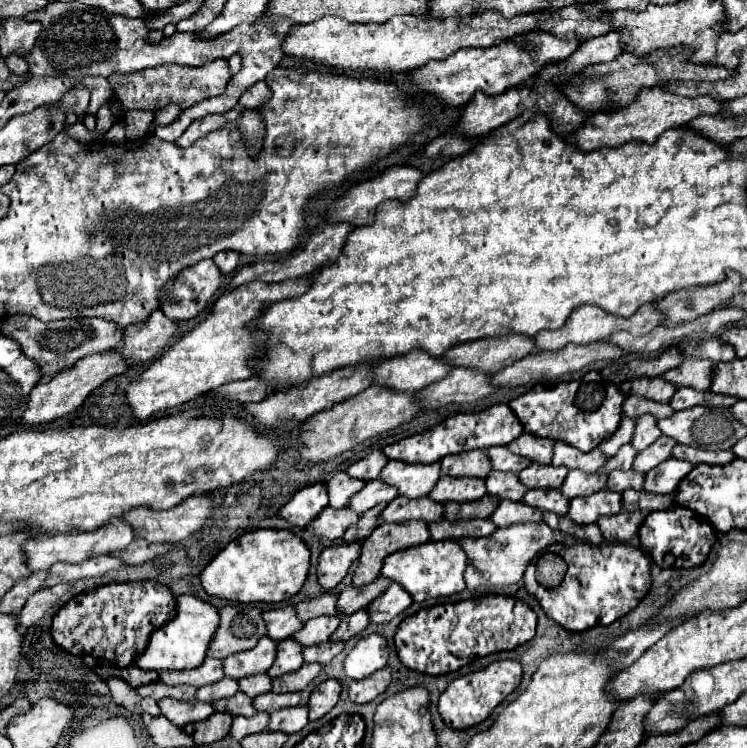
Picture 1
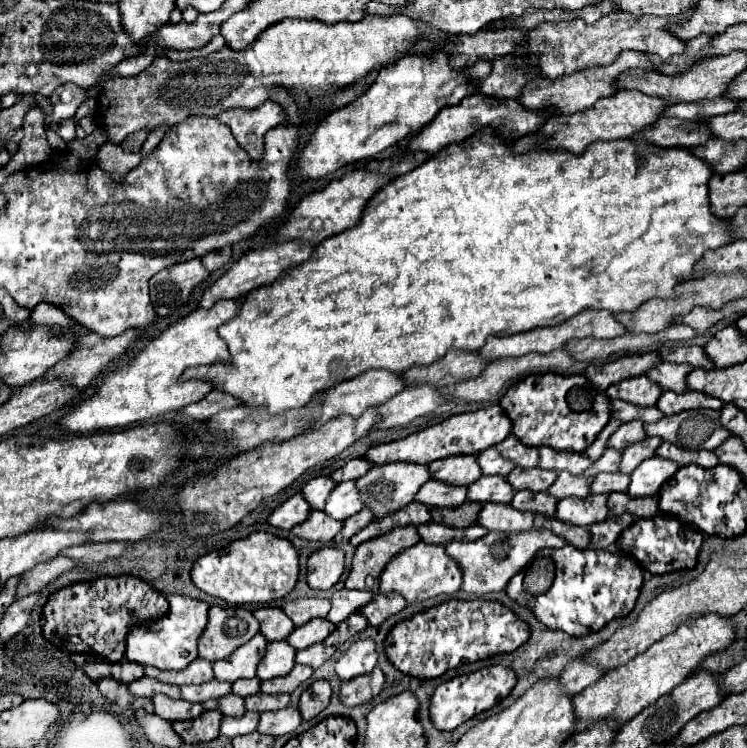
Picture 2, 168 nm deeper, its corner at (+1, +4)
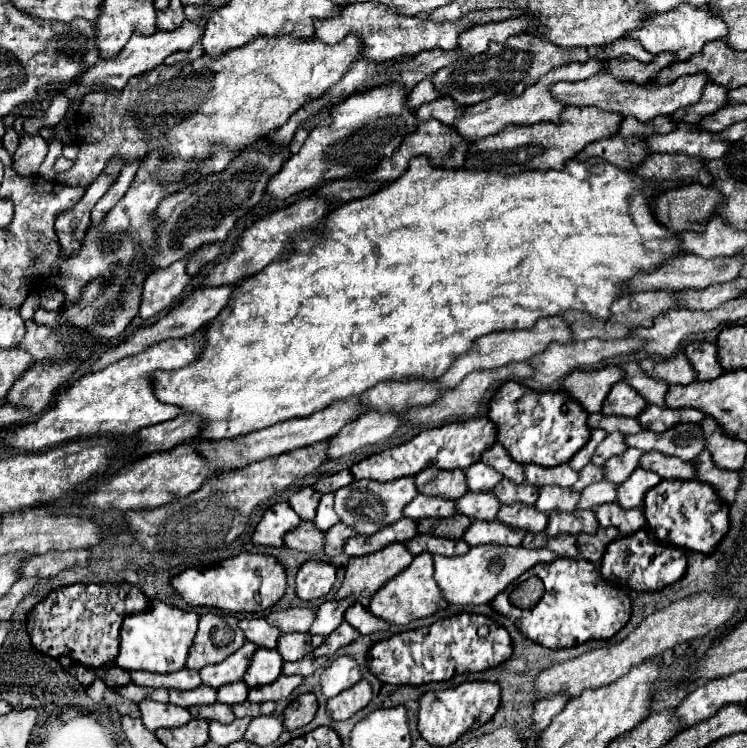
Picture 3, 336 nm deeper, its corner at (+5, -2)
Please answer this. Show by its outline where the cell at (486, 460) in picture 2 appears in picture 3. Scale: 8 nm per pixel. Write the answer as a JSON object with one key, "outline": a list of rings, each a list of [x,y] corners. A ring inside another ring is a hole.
{"outline":[[[475,462],[467,470],[469,490],[493,490],[497,482],[501,482],[501,474],[495,468],[489,468],[485,462]]]}

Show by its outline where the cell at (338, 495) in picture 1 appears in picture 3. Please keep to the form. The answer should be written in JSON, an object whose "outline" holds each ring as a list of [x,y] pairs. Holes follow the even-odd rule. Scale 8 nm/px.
{"outline":[[[311,486],[299,490],[297,494],[293,494],[289,498],[289,504],[295,508],[295,512],[303,518],[303,520],[313,520],[315,518],[315,510],[319,506],[321,500],[321,492],[313,490]]]}

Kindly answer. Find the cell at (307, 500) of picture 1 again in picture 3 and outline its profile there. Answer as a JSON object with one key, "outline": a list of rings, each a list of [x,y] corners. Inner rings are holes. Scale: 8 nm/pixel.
{"outline":[[[279,502],[263,514],[261,522],[253,532],[253,542],[281,548],[285,534],[295,530],[299,522],[301,518],[295,514],[295,510],[287,502]]]}

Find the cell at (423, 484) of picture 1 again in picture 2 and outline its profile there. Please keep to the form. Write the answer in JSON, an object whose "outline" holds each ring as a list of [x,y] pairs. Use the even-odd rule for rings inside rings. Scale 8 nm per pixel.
{"outline":[[[391,462],[391,464],[383,464],[383,466],[373,466],[367,474],[363,474],[361,478],[355,480],[355,486],[361,494],[361,502],[365,508],[373,510],[375,518],[383,518],[391,512],[397,512],[401,508],[405,508],[409,502],[413,502],[415,494],[419,492],[419,488],[431,478],[427,466],[423,464],[409,464],[409,462]]]}

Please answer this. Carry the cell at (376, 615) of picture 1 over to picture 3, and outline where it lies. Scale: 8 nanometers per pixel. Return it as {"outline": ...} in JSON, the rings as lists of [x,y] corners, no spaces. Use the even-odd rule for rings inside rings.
{"outline":[[[353,604],[347,612],[345,612],[345,620],[357,628],[361,634],[373,634],[377,630],[387,630],[389,622],[377,618],[375,614],[371,614],[369,608],[365,608],[363,604]]]}

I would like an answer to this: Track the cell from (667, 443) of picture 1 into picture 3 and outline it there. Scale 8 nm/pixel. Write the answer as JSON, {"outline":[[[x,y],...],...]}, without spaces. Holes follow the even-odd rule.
{"outline":[[[627,448],[621,456],[609,458],[605,462],[605,478],[615,482],[615,484],[623,484],[629,478],[629,474],[639,466],[641,456],[643,456],[641,450]]]}

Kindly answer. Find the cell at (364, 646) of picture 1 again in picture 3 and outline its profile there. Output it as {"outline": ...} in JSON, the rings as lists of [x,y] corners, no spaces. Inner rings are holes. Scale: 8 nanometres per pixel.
{"outline":[[[339,656],[321,674],[321,688],[327,698],[333,698],[339,692],[357,684],[359,680],[361,680],[361,668],[359,668],[357,660],[351,656]]]}

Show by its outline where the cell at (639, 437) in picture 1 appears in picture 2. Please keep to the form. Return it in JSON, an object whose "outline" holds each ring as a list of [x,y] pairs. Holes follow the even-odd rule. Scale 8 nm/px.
{"outline":[[[633,420],[633,422],[627,422],[627,424],[621,424],[609,438],[607,446],[609,448],[615,448],[615,450],[625,450],[627,446],[639,442],[645,438],[645,430],[643,430],[643,424],[639,420]]]}

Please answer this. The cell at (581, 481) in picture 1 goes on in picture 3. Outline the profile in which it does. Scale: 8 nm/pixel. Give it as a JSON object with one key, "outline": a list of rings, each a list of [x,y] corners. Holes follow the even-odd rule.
{"outline":[[[557,484],[545,486],[539,492],[539,500],[535,504],[535,508],[539,512],[551,512],[551,510],[565,510],[571,512],[577,508],[579,502],[579,492],[573,488],[561,488]]]}

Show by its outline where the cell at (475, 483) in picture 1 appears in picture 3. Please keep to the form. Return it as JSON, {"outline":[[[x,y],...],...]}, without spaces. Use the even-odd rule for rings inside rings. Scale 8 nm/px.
{"outline":[[[419,494],[417,498],[413,498],[405,510],[403,516],[421,516],[421,518],[449,518],[457,512],[457,506],[453,500],[445,500],[439,496],[425,496]]]}

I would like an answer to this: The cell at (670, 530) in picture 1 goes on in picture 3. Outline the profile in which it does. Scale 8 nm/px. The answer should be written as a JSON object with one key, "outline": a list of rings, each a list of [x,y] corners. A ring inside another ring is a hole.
{"outline":[[[639,530],[629,536],[621,536],[609,544],[605,556],[601,560],[601,572],[609,576],[609,580],[617,580],[633,590],[661,590],[679,578],[683,578],[687,570],[687,554],[683,548],[659,542],[651,532]]]}

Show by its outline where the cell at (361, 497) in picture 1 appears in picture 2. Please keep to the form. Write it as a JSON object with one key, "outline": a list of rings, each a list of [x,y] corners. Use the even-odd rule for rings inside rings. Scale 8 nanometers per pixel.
{"outline":[[[339,482],[333,492],[325,500],[325,514],[329,514],[333,520],[345,520],[351,514],[357,514],[363,508],[363,502],[359,500],[359,492],[353,482]]]}

